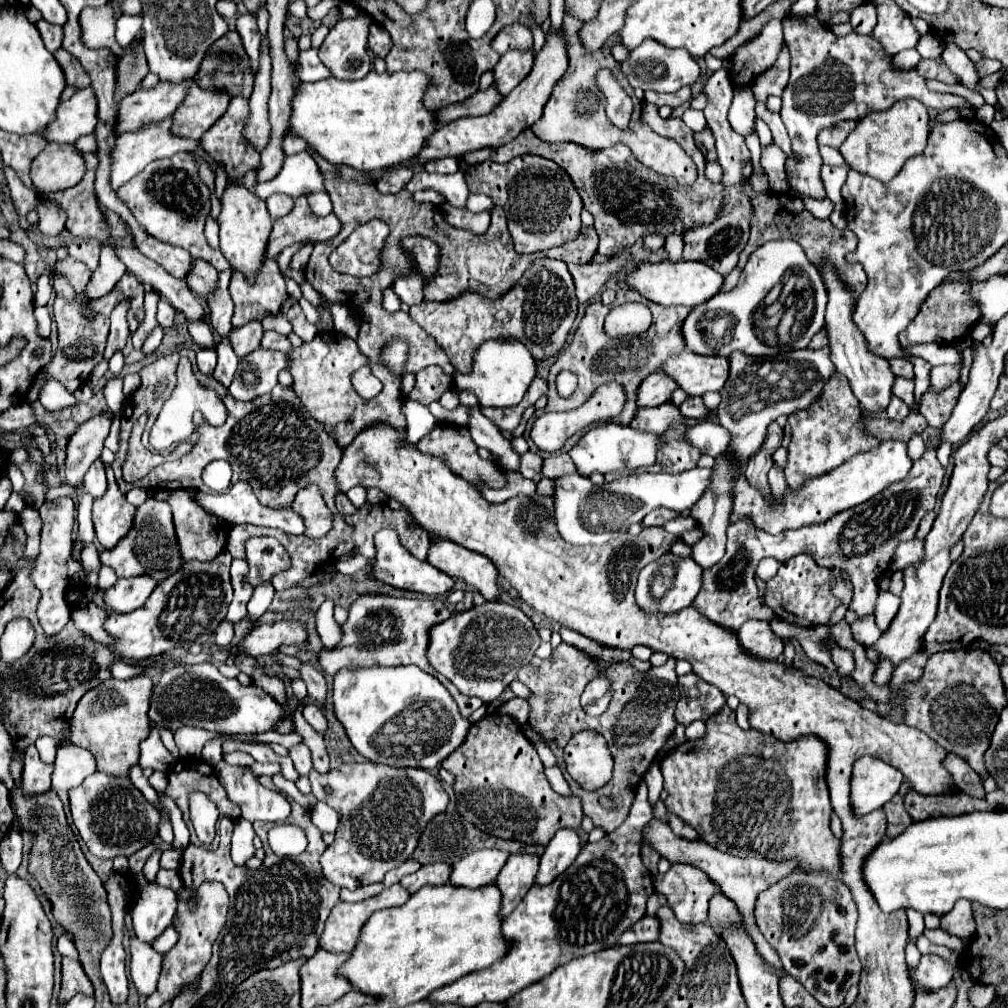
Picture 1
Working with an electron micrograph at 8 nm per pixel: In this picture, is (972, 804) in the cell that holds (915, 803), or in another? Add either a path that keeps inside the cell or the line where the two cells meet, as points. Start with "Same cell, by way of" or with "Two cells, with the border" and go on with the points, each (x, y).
Same cell, by way of (943, 807)

